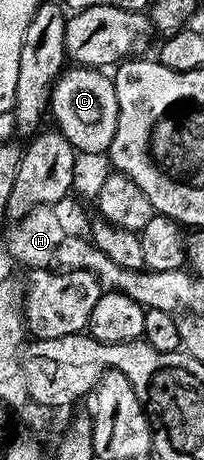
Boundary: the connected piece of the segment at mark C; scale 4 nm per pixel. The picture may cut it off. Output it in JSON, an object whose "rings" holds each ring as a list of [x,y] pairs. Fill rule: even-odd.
{"rings":[[[66,67],[53,83],[48,111],[51,120],[53,116],[57,123],[54,124],[56,131],[61,132],[78,153],[86,152],[89,156],[108,153],[115,138],[115,126],[119,126],[119,98],[115,98],[112,75],[96,68]]]}

